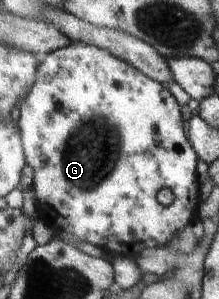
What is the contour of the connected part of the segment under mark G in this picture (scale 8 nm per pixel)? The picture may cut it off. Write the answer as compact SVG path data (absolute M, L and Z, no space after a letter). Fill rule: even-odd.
M72 43L70 46L58 49L44 56L37 66L37 75L34 76L34 84L24 99L22 112L18 120L18 128L21 132L22 150L26 155L26 162L34 171L33 188L40 206L46 206L56 220L56 227L62 227L84 242L90 242L94 246L115 255L137 257L142 251L156 246L168 245L190 220L194 218L194 210L200 204L200 188L196 180L196 168L198 168L198 155L194 152L193 144L190 144L189 136L182 130L182 116L180 106L174 100L174 96L151 77L134 68L132 64L113 55L106 49L84 43ZM161 188L168 188L174 194L174 200L169 206L163 206L158 202L156 194Z

